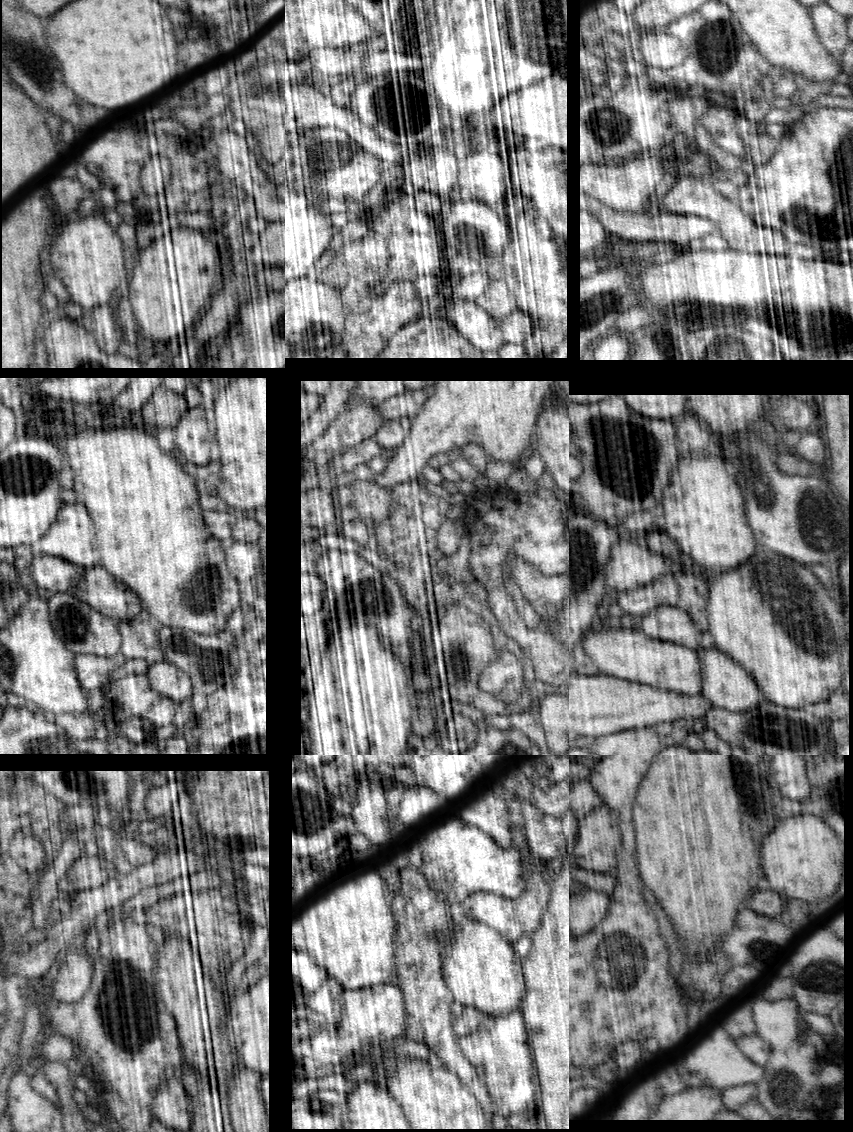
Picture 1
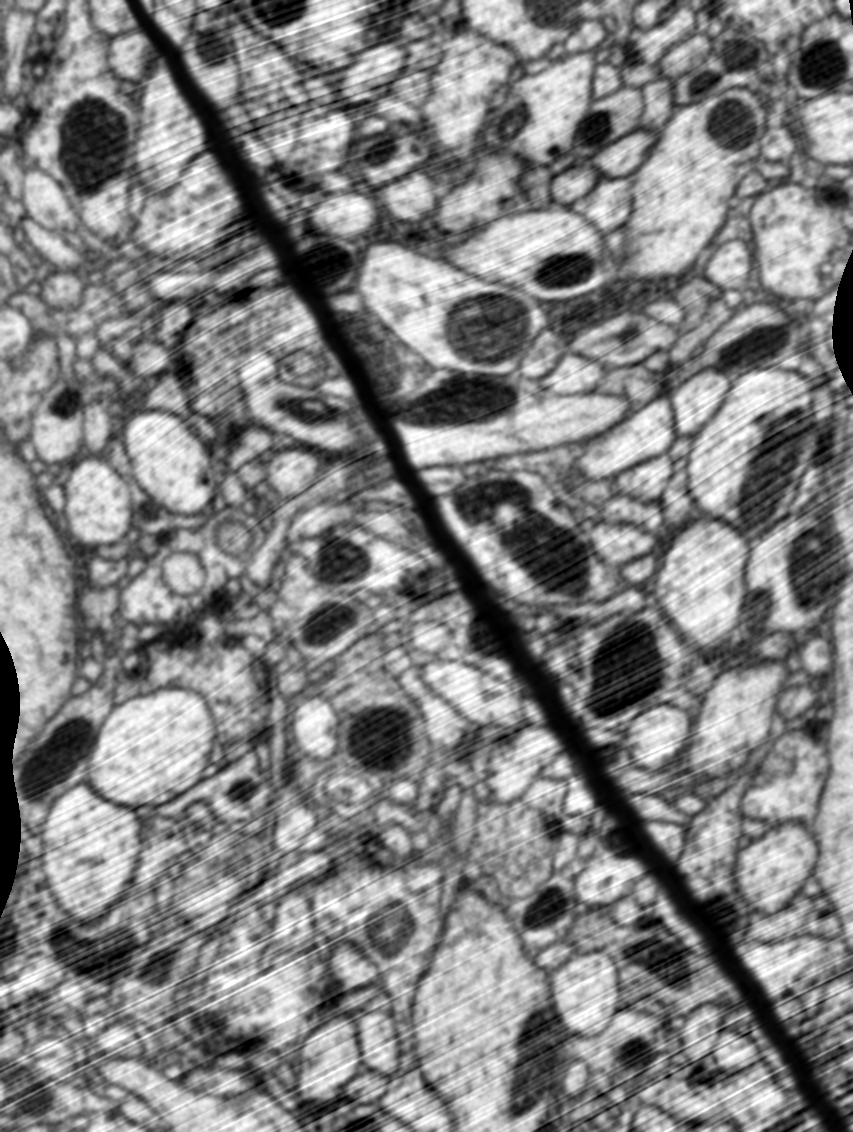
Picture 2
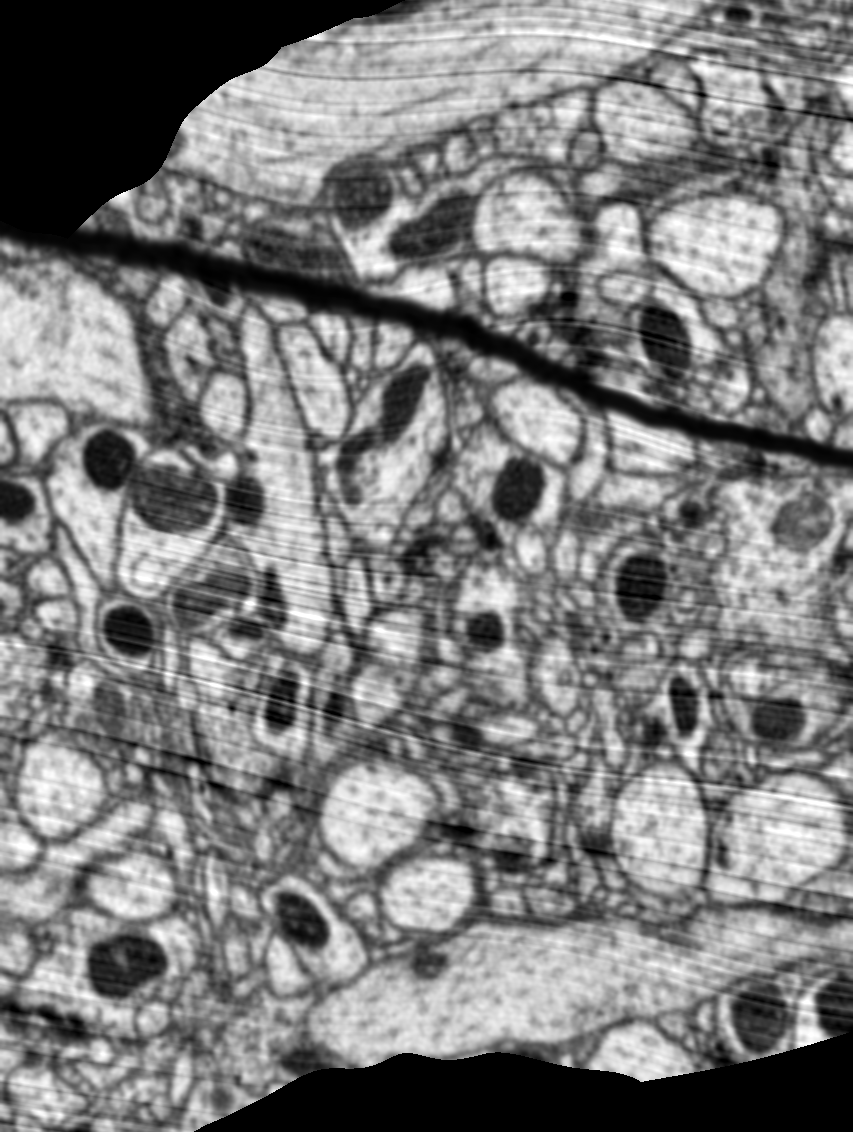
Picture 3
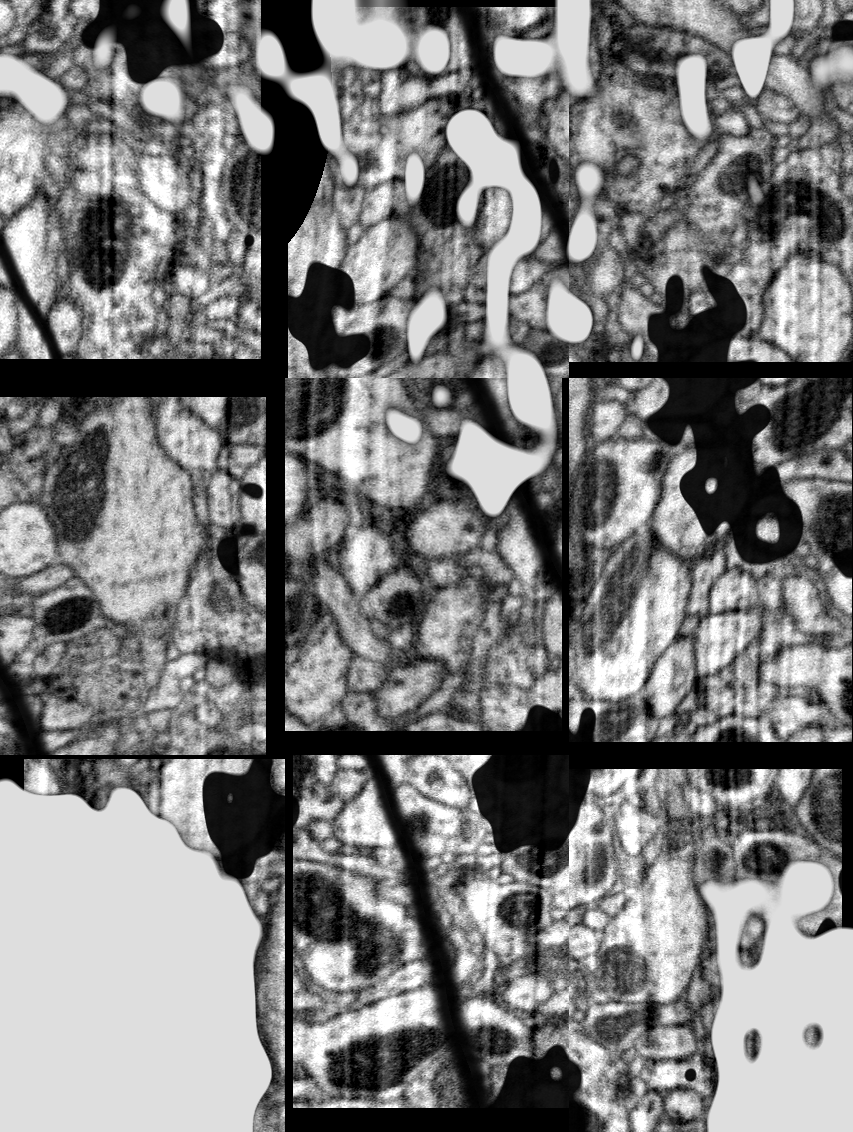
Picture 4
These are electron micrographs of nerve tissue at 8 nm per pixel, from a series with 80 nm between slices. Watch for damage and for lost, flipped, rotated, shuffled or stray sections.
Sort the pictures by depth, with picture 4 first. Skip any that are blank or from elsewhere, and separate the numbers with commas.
4, 2, 1, 3

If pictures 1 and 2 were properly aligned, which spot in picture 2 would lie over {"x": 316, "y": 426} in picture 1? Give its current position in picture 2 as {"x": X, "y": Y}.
{"x": 64, "y": 1131}

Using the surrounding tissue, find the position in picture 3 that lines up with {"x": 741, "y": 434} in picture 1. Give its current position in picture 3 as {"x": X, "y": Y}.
{"x": 454, "y": 225}

